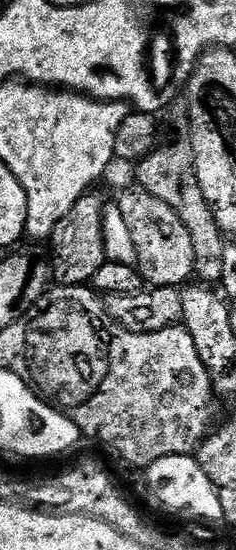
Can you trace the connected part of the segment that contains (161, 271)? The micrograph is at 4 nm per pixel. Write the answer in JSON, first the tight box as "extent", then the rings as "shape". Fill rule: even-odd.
{"extent":[117,188,195,287],"shape":[[[132,188],[117,198],[121,208],[121,216],[131,225],[131,235],[135,241],[135,257],[142,277],[149,280],[150,285],[182,287],[192,281],[195,272],[195,257],[193,256],[193,240],[189,240],[189,228],[181,224],[177,212],[169,208],[169,204],[161,204],[157,196],[147,191]],[[155,258],[163,258],[158,262]]]}

